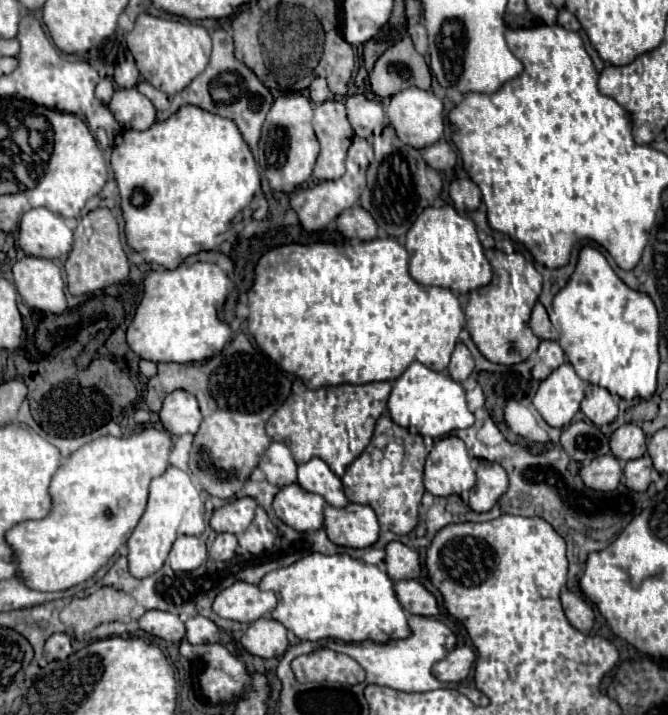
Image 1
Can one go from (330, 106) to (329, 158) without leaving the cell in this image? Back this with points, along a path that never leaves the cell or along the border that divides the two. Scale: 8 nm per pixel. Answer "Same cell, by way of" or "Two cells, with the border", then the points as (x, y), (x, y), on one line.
Same cell, by way of (335, 134)

